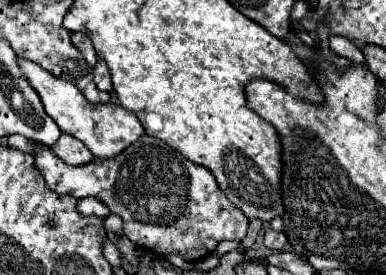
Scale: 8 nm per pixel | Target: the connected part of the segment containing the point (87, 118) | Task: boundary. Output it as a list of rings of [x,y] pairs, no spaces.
[[[16,57],[16,63],[18,63],[22,75],[28,79],[28,83],[40,95],[46,113],[54,119],[54,123],[60,127],[60,131],[80,139],[92,151],[92,155],[102,157],[102,159],[114,157],[144,135],[144,129],[142,129],[142,123],[138,121],[138,117],[134,113],[130,113],[128,109],[124,109],[120,103],[94,105],[94,103],[86,101],[86,97],[78,91],[78,87],[74,83],[54,77],[50,71],[42,69],[40,65],[32,63],[30,59]]]

